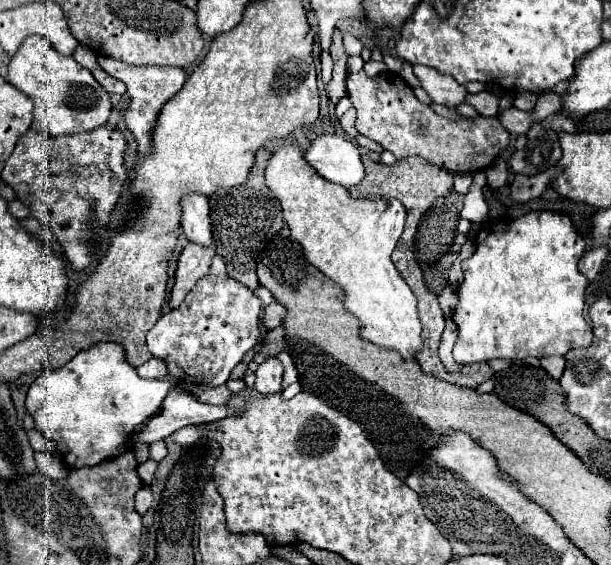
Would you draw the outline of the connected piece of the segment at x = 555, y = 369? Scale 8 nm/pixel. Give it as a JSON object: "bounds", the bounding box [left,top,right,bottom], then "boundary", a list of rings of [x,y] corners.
{"bounds":[541,355,565,379],"boundary":[[[549,355],[547,359],[541,359],[541,367],[553,377],[553,379],[559,379],[561,373],[563,373],[563,367],[565,367],[565,359],[561,355]]]}

